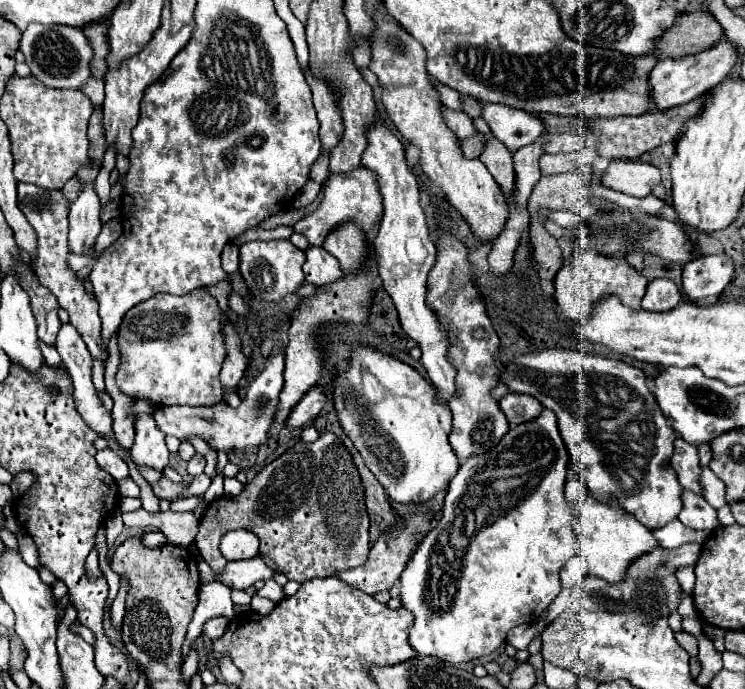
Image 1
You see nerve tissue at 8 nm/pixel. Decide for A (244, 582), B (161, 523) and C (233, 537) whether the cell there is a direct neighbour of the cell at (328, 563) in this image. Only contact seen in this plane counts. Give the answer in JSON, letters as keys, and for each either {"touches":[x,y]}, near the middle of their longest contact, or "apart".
{"A":{"touches":[210,566]},"B":{"touches":[197,531]},"C":{"touches":[235,530]}}

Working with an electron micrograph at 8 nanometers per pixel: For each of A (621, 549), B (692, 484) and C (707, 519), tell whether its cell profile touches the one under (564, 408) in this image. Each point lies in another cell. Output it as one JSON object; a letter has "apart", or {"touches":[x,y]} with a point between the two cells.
{"A":{"touches":[620,509]},"B":{"touches":[672,466]},"C":{"touches":[682,504]}}

